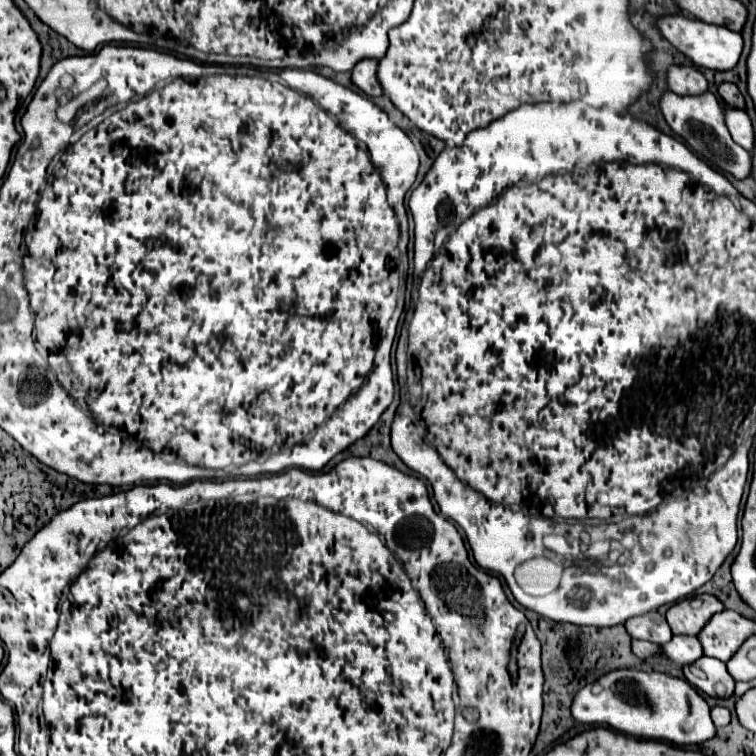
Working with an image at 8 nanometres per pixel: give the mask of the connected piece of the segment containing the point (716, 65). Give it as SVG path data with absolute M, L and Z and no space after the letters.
M668 14L658 16L654 20L656 30L684 56L688 56L696 66L700 68L712 68L712 70L730 70L736 66L740 54L742 54L742 36L726 26L708 24L696 18L688 18L682 14Z

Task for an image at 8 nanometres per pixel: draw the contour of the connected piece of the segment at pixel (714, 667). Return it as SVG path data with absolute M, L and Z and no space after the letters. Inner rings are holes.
M702 656L696 662L684 666L684 678L698 688L700 692L708 694L708 696L732 696L734 692L734 678L728 674L726 664L718 662L716 658L710 656ZM722 684L724 690L722 694L716 690L716 686Z

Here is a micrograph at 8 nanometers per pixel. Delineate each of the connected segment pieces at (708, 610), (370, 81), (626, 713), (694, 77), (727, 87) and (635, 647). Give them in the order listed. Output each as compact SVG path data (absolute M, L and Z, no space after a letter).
M696 594L686 600L676 602L668 612L666 620L674 634L690 634L696 636L698 630L716 614L724 610L720 600L712 594Z
M360 60L354 70L352 70L352 82L368 96L380 96L382 94L382 86L378 82L376 76L378 70L378 60Z
M622 668L586 684L572 702L572 718L582 724L606 724L636 738L668 740L672 744L702 744L714 738L716 728L710 720L710 706L686 682L656 670Z
M670 64L666 68L666 82L668 82L668 88L678 94L700 94L708 90L708 82L704 74L694 66Z
M722 82L722 84L718 84L718 92L720 92L720 96L724 98L724 102L726 102L728 106L744 108L744 106L738 106L740 102L744 102L744 98L742 98L740 90L738 90L732 82Z
M632 640L632 652L640 658L640 660L646 660L646 658L652 658L654 654L658 654L660 646L654 644L654 642L646 642L646 640Z

